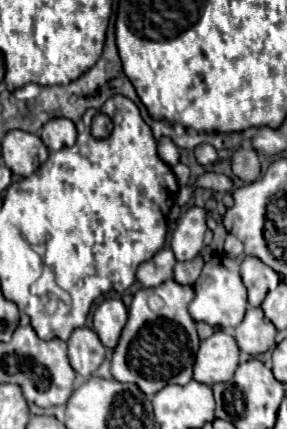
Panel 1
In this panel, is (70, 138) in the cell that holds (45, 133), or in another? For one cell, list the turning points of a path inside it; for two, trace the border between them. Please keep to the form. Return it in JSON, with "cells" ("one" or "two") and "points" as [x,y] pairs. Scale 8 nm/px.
{"cells":"one","points":[[65,130]]}

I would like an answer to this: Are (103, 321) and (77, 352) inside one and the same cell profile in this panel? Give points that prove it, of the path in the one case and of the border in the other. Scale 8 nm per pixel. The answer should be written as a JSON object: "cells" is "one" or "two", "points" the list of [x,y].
{"cells":"two","points":[[93,329],[96,331],[96,334],[100,337],[102,344],[109,351]]}

